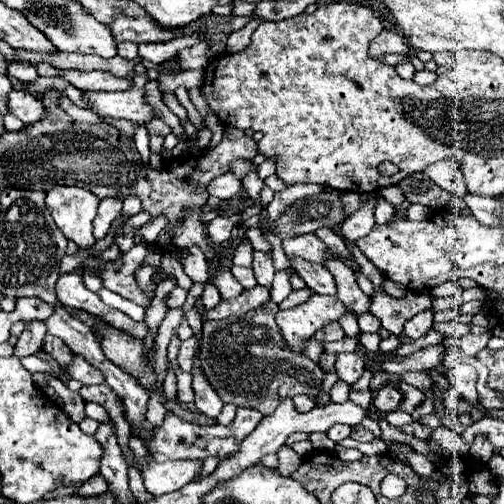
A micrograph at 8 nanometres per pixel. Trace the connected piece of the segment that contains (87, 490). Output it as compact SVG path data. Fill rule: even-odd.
M95 475L87 483L83 483L75 493L79 493L79 495L99 495L99 493L103 493L107 489L109 489L109 485L103 479L103 475Z

